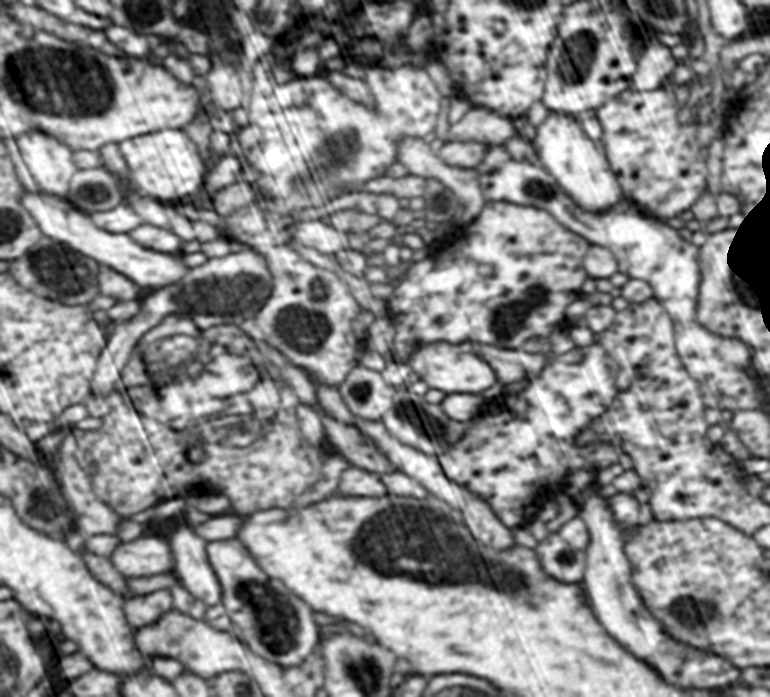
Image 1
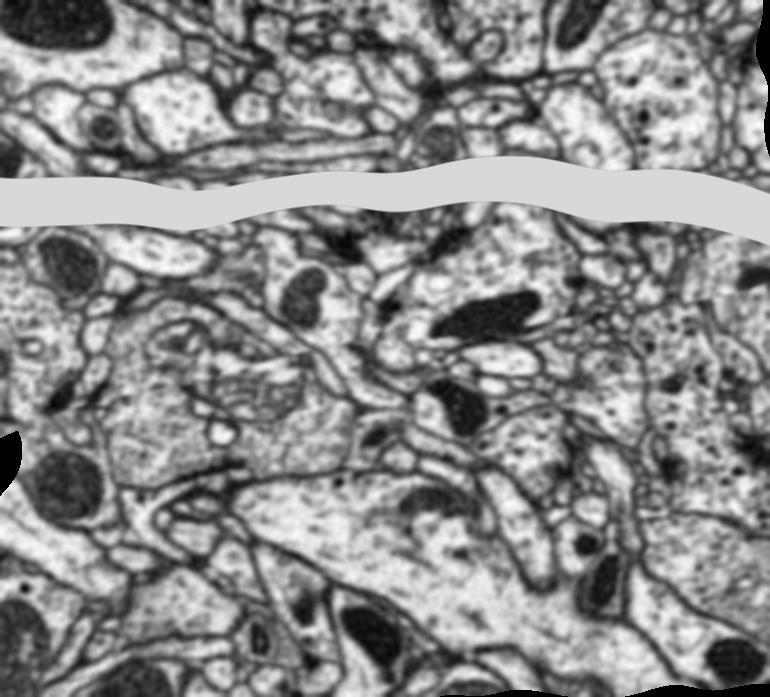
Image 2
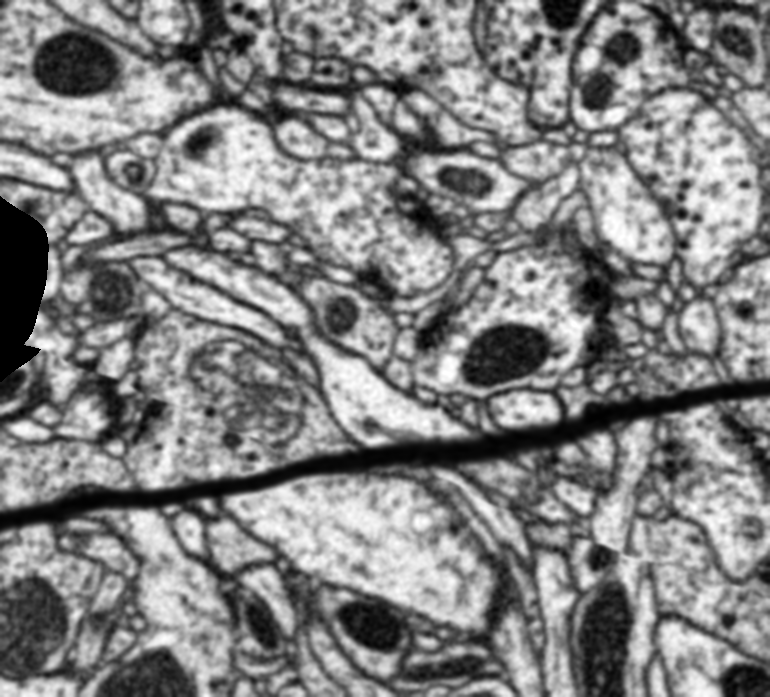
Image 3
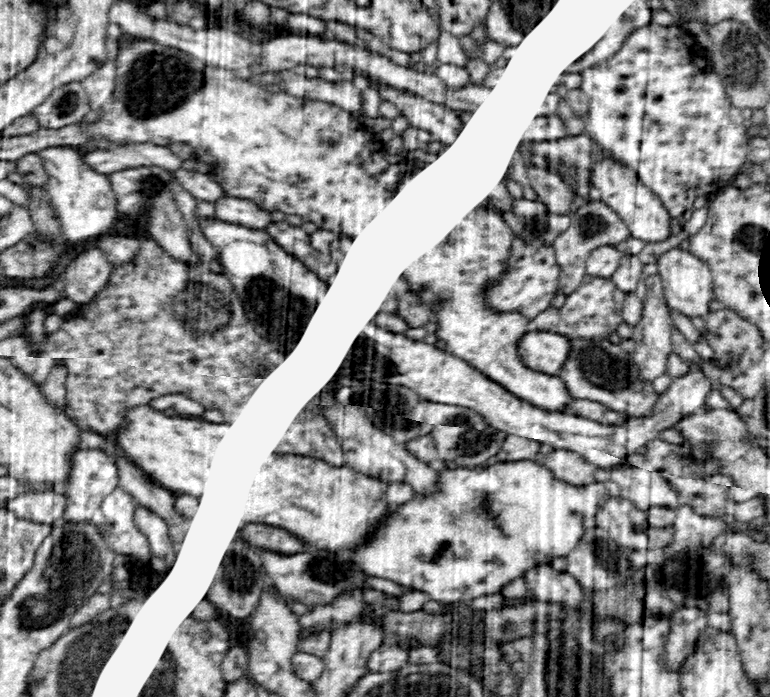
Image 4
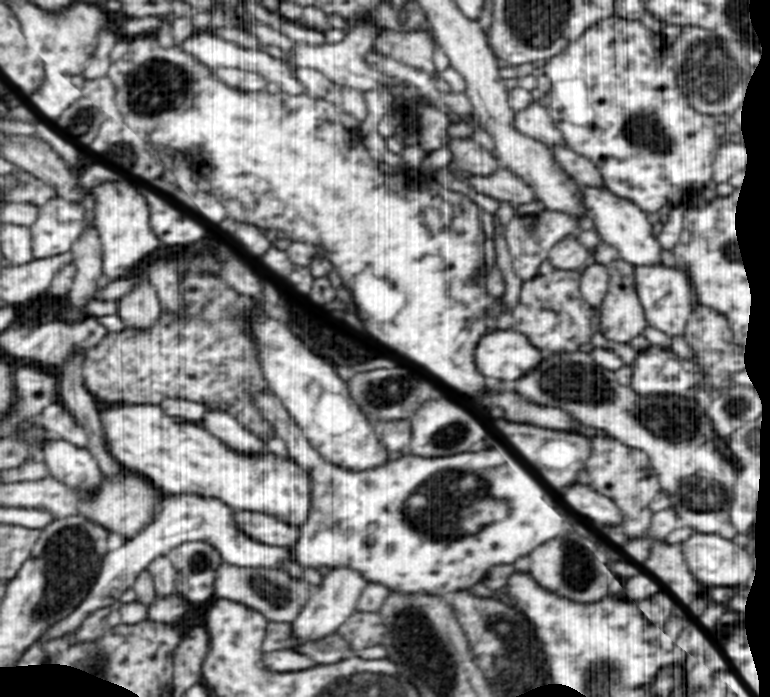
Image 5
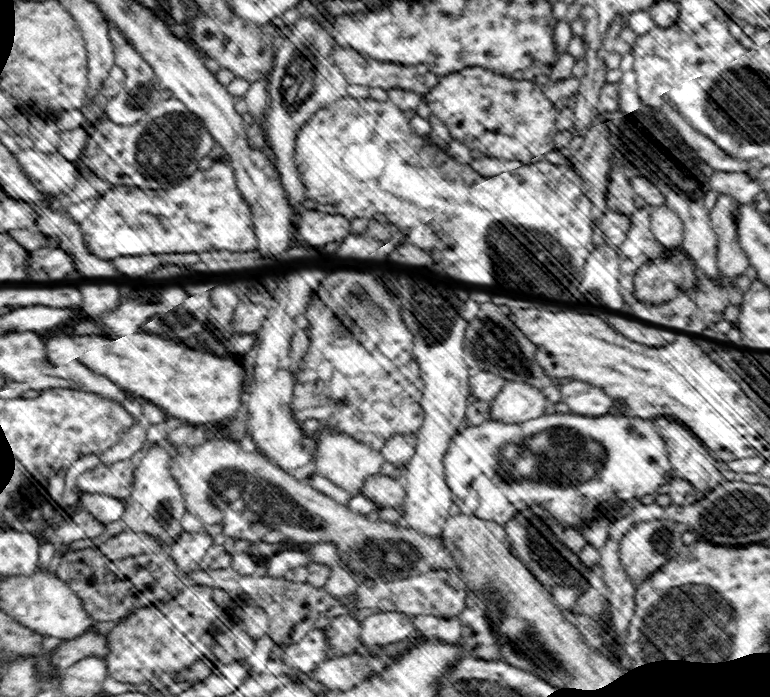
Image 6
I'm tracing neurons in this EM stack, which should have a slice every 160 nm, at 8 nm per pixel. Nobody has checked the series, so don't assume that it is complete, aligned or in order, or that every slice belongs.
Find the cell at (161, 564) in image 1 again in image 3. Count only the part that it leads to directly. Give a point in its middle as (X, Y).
(230, 548)

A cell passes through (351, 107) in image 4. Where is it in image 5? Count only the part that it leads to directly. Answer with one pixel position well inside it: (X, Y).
(213, 51)

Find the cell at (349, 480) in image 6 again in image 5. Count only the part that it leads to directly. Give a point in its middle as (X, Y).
(225, 427)

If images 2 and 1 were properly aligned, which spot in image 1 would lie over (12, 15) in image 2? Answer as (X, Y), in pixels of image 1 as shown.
(1, 76)

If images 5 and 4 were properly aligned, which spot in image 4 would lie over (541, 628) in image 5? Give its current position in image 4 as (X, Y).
(582, 625)

